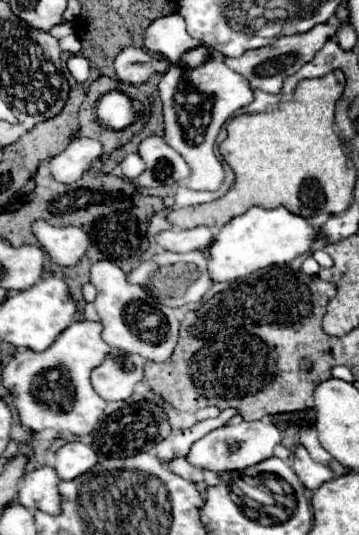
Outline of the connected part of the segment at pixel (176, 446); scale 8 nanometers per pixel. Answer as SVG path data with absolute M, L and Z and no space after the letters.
M228 408L224 410L220 416L216 418L210 418L210 420L202 420L198 424L194 424L192 428L188 430L180 430L180 432L174 432L170 434L166 440L162 440L158 446L156 446L156 456L162 460L162 462L170 462L174 458L186 458L186 454L190 452L190 444L194 444L196 440L200 440L202 436L206 436L208 432L212 432L214 428L220 428L222 424L226 424L232 416L236 416L238 410L234 408Z

